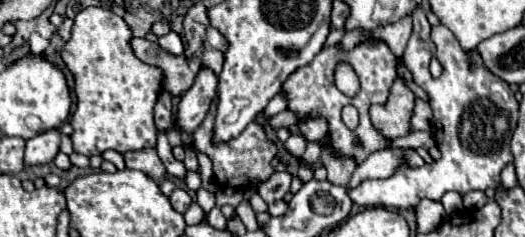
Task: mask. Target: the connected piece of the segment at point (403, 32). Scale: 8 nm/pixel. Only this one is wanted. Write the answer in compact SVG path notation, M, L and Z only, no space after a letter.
M405 16L399 22L387 24L385 28L377 28L375 36L383 38L387 42L387 46L393 50L393 54L399 58L405 52L405 46L411 38L411 18Z

